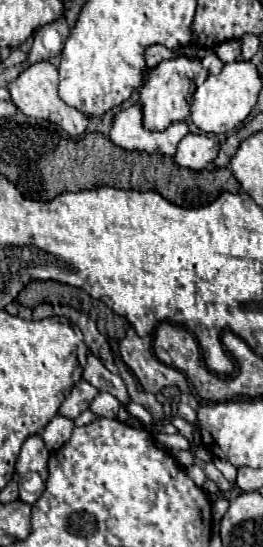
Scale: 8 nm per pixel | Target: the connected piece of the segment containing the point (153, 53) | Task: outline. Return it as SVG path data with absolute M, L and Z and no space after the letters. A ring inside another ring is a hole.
M152 44L152 46L148 46L148 50L146 50L146 54L144 54L148 68L154 68L154 66L158 66L162 60L168 60L168 58L174 58L174 56L180 56L180 54L174 52L174 50L170 50L170 48L166 48L166 46L162 46L162 44Z

